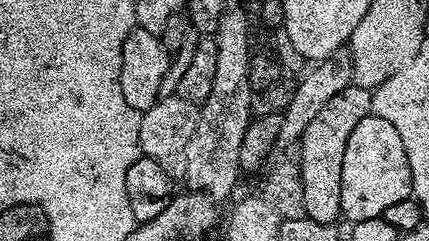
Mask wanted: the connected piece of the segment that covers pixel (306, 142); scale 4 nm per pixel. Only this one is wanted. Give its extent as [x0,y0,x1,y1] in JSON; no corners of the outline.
[300,85,372,224]

